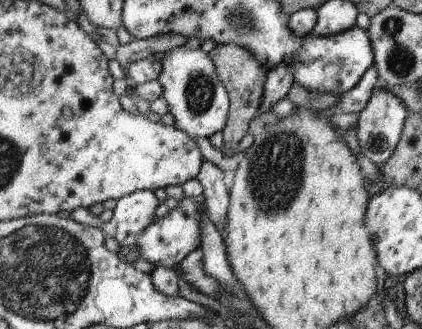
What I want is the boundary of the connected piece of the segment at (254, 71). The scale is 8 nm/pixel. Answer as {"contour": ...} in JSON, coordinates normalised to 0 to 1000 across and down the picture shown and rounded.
{"contour":[[[559,131],[514,137],[493,167],[502,173],[517,231],[531,252],[531,264],[543,277],[547,347],[538,383],[526,398],[531,429],[521,453],[528,474],[550,477],[578,413],[595,398],[595,371],[611,347],[621,310],[635,219],[597,161]]]}

